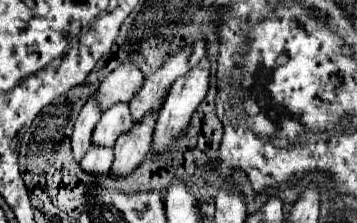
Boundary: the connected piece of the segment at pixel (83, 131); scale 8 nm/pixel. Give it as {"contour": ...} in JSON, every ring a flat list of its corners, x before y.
{"contour":[[91,96,91,100,83,106,83,110,75,122,73,134,71,134,71,150,73,150,73,158,77,162,81,162,83,154,89,150,91,134,93,134,95,124,99,122,99,118,101,118,99,106,95,106,95,96]]}

